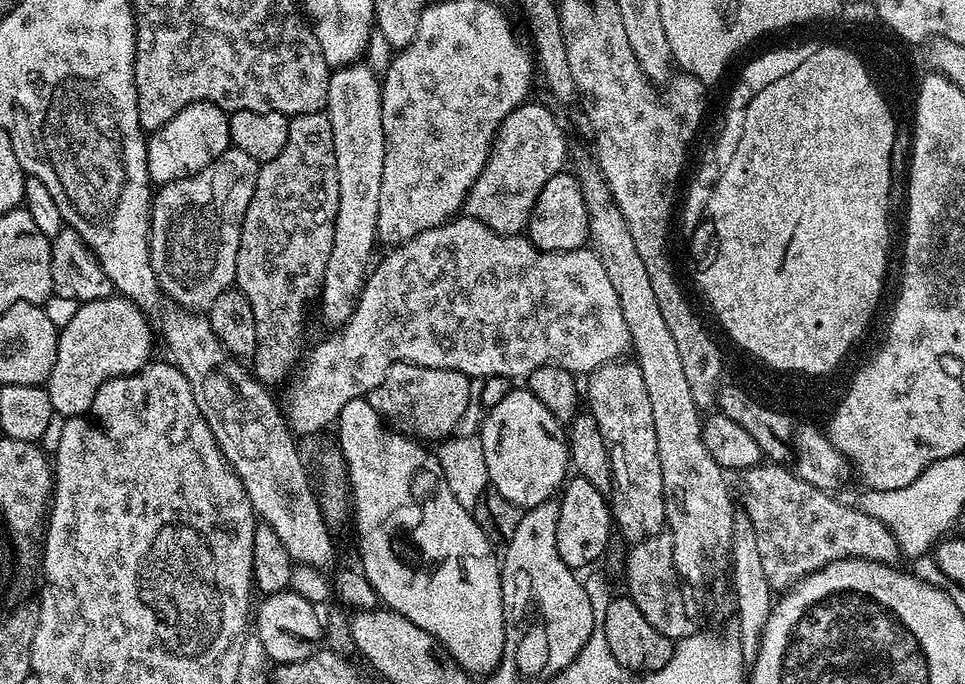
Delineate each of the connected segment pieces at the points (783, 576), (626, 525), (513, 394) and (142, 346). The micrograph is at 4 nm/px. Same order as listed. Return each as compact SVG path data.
M784 466L765 467L762 484L766 486L766 495L761 495L761 503L748 514L757 532L762 568L776 584L787 584L800 572L833 561L835 556L852 554L868 560L896 560L898 549L888 529L860 508L843 504L825 489L802 482L795 471Z
M612 361L589 373L589 411L611 458L614 485L613 513L618 530L635 544L654 537L666 526L664 483L657 454L654 416L638 364Z
M512 388L504 399L512 400L512 404L504 404L500 400L485 413L487 416L483 417L481 425L488 428L488 432L496 432L496 436L504 432L504 440L500 440L504 448L500 448L500 456L504 456L504 460L512 460L512 464L520 468L520 472L516 472L520 480L512 480L512 484L528 484L528 488L544 488L544 492L540 492L541 500L551 499L555 495L556 488L558 487L558 490L565 481L564 474L570 460L570 448L561 430L563 427L529 389Z
M120 294L105 296L102 300L90 300L81 303L76 309L74 318L59 329L57 342L57 360L53 372L48 375L46 387L52 403L53 413L60 418L71 418L85 415L91 409L94 398L100 387L116 376L131 376L141 371L149 363L148 355L152 352L152 328L144 317L145 309L133 300Z

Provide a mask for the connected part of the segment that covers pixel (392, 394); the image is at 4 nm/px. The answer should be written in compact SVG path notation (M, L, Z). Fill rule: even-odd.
M389 364L386 378L382 378L374 391L367 393L366 398L374 406L374 410L380 413L381 417L397 420L397 425L405 424L407 431L413 437L421 436L424 440L443 441L460 424L460 419L468 412L468 403L474 400L474 390L472 394L473 381L464 373L456 371L454 368L427 368L421 364Z

